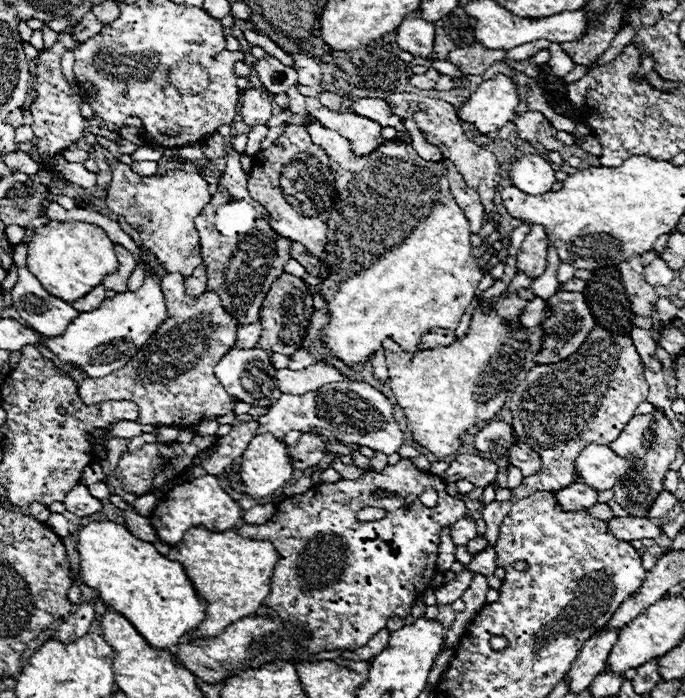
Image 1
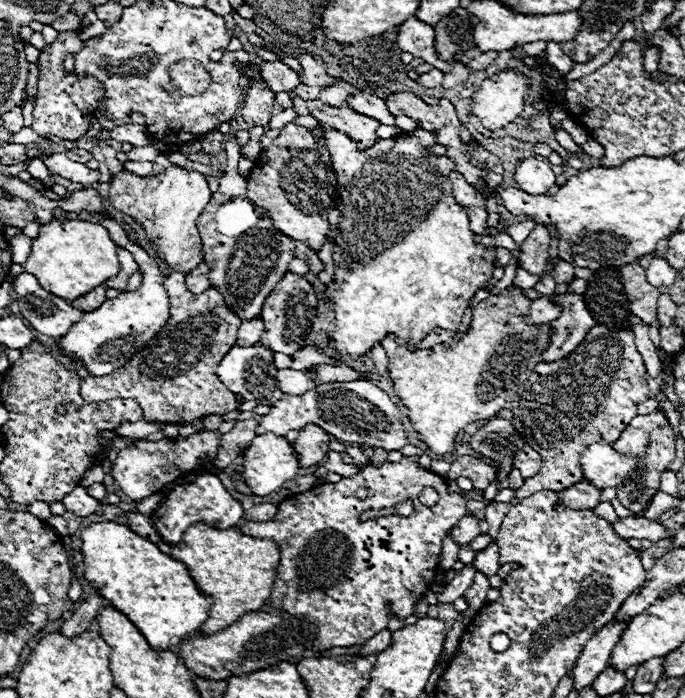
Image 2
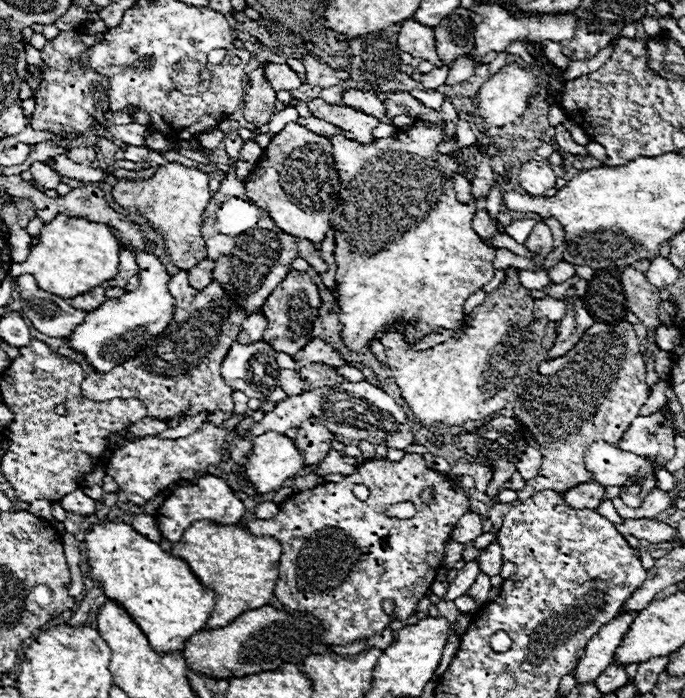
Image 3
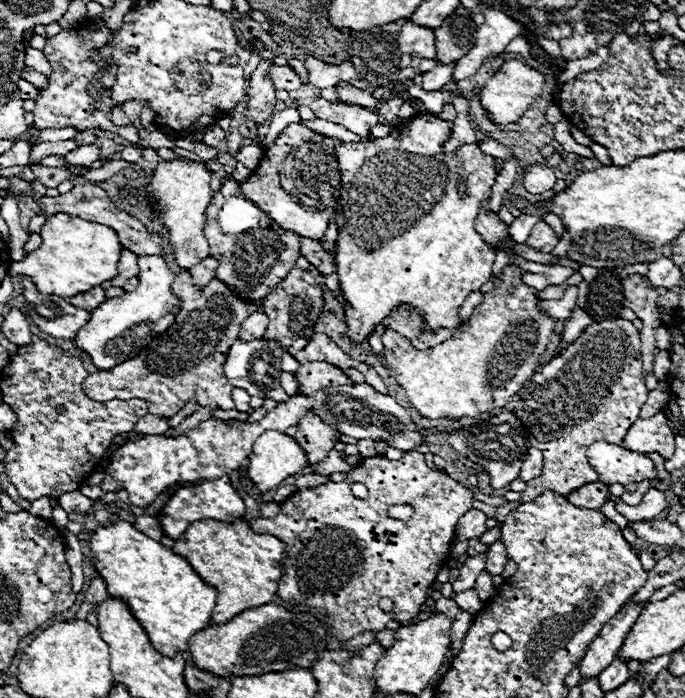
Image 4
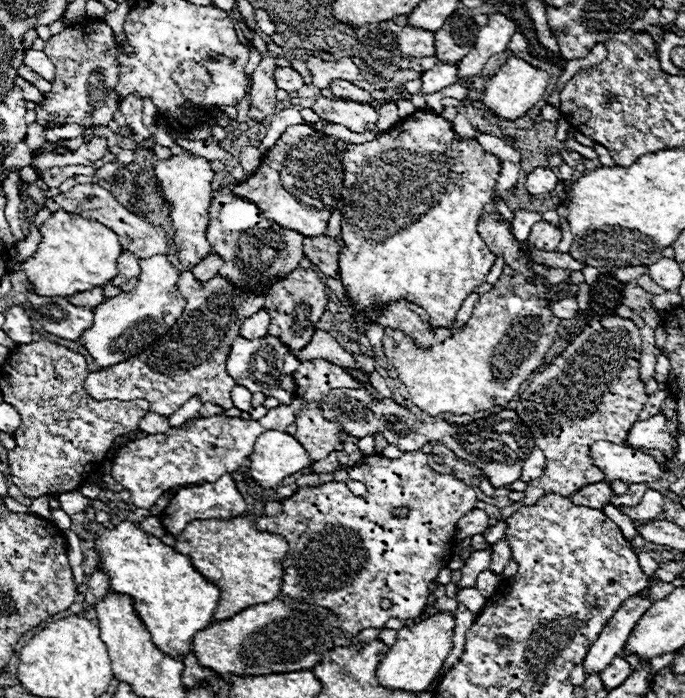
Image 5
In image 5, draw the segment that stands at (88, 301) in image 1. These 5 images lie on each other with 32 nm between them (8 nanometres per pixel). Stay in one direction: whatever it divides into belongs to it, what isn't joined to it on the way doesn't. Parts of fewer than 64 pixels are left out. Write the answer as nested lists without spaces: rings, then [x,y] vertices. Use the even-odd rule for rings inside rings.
[[[92,288],[88,292],[76,292],[74,296],[66,298],[70,304],[76,304],[80,308],[96,308],[98,304],[104,302],[104,290],[102,288]]]

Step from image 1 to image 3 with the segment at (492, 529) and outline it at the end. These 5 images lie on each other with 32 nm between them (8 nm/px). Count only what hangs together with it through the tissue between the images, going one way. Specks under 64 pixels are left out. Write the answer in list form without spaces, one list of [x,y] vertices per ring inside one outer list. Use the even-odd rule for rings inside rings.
[[[626,320],[612,324],[594,322],[578,340],[578,344],[564,356],[554,358],[550,362],[540,362],[516,394],[518,398],[514,400],[512,408],[514,418],[520,424],[526,442],[538,448],[542,454],[540,476],[526,482],[524,490],[518,492],[516,502],[524,502],[542,490],[554,490],[558,494],[564,494],[578,484],[592,482],[594,476],[584,466],[584,450],[598,440],[618,442],[624,436],[628,424],[632,424],[632,420],[638,416],[640,406],[646,402],[650,394],[650,388],[646,386],[646,368],[640,354],[640,342],[634,326]],[[510,502],[510,504],[496,504],[496,506],[492,506],[492,510],[490,510],[490,520],[492,520],[492,524],[494,524],[494,530],[498,530],[500,528],[500,524],[502,524],[502,520],[504,520],[504,516],[508,514],[508,510],[510,508],[514,508],[516,506],[516,502]]]

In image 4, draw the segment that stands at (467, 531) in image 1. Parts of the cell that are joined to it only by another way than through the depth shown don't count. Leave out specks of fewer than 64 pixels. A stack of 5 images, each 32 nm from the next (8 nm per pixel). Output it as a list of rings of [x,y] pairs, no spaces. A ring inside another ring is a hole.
[[[472,508],[470,512],[466,512],[460,518],[456,532],[454,532],[454,540],[464,542],[464,540],[470,540],[474,536],[482,536],[486,532],[486,520],[488,520],[488,516],[484,512]]]

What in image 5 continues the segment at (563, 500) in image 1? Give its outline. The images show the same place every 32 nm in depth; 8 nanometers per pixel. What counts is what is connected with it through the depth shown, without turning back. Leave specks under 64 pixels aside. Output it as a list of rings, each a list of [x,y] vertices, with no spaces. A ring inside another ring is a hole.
[[[600,482],[600,484],[588,484],[588,488],[582,488],[580,492],[576,492],[576,496],[572,496],[576,506],[586,506],[586,508],[596,508],[602,510],[606,504],[612,502],[612,488],[608,482]]]

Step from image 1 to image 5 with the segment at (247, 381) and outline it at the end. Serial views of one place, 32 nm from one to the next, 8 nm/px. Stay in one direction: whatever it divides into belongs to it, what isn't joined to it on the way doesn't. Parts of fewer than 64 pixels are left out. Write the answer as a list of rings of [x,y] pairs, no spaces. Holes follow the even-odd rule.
[[[238,336],[230,348],[228,374],[250,392],[268,392],[268,376],[278,378],[290,348],[276,336],[246,340]]]

